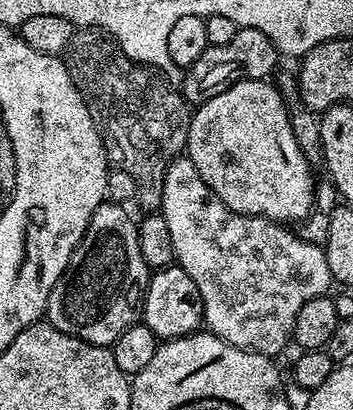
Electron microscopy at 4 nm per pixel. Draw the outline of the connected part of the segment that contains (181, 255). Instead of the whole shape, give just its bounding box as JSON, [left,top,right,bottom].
[159,157,331,357]

